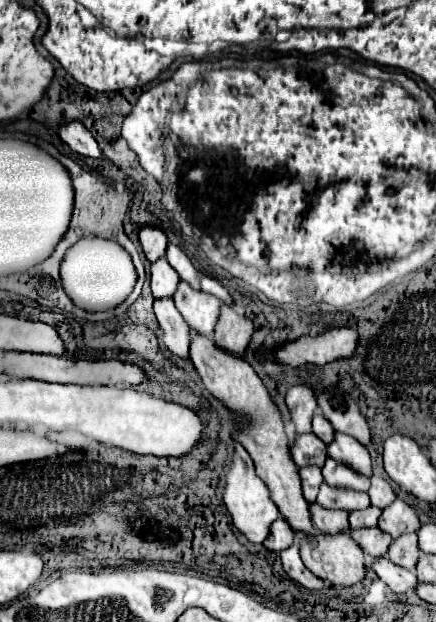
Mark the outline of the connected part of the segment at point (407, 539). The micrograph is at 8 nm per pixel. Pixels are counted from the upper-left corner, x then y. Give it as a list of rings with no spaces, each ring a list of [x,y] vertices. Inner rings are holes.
[[[407,532],[401,534],[399,538],[395,538],[389,546],[387,552],[389,560],[397,566],[403,566],[407,570],[413,572],[415,564],[417,564],[417,556],[419,556],[419,548],[417,548],[417,534],[415,532]]]

